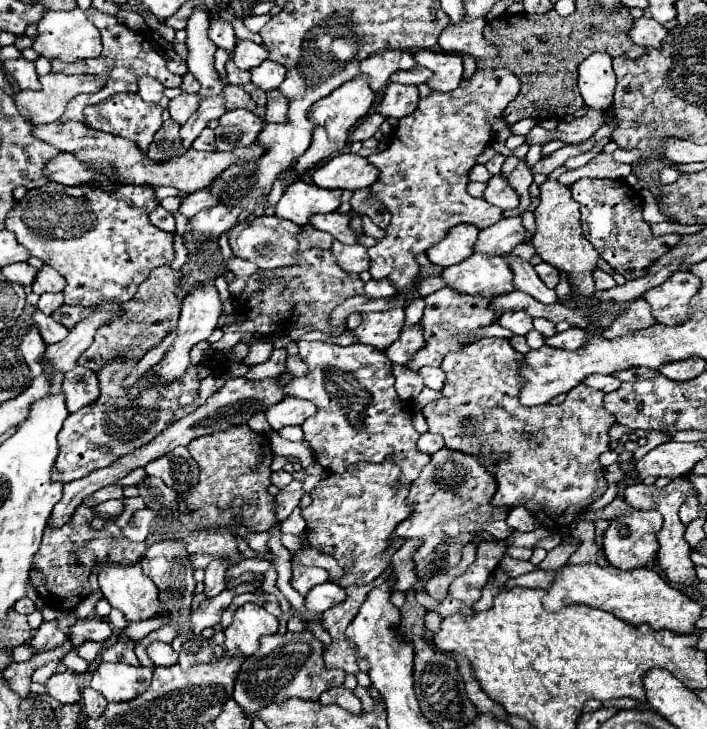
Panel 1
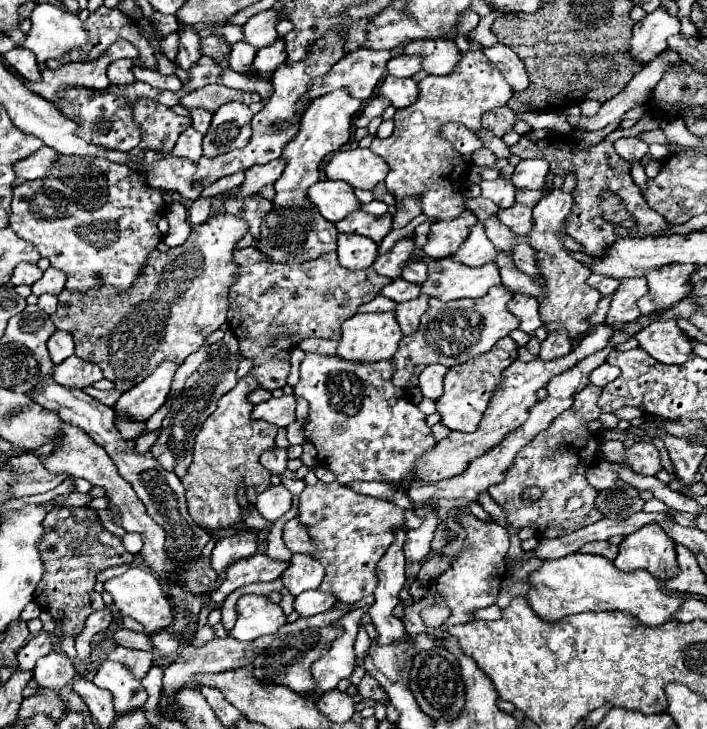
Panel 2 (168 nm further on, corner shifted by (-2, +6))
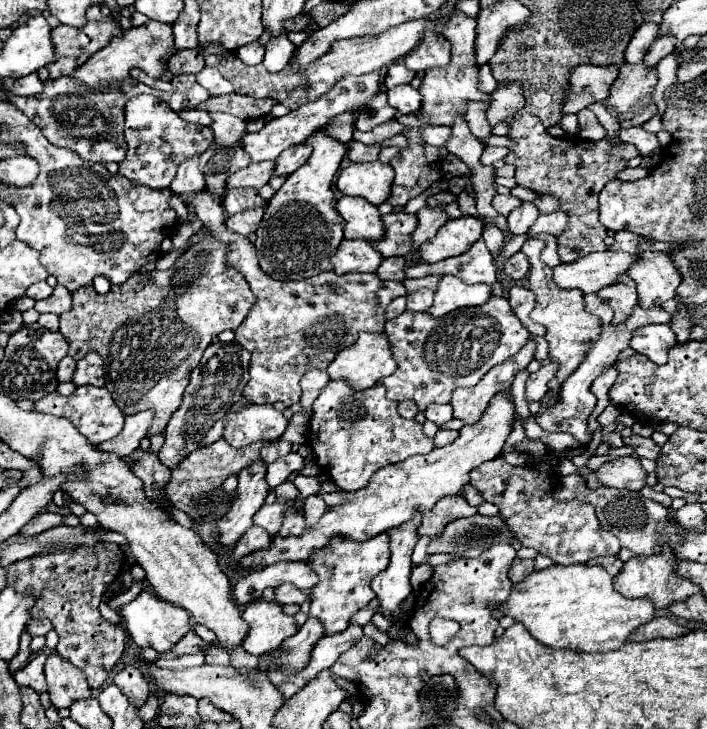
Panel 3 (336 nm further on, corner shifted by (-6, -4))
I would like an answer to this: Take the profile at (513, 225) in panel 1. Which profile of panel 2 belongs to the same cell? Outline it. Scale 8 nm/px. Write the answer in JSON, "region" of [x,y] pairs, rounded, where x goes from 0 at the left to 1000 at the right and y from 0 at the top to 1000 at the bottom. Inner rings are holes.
{"region":[[[675,305],[666,313],[663,326],[644,348],[638,348],[638,354],[644,354],[646,359],[655,359],[658,365],[683,365],[700,357],[700,340],[694,337],[680,305]]]}

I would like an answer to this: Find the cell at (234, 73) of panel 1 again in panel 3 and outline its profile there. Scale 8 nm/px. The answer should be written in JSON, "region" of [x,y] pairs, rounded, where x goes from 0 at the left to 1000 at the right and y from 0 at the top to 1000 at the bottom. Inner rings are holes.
{"region":[[[361,58],[361,60],[349,60],[349,63],[338,66],[338,69],[335,69],[335,77],[338,77],[338,82],[341,82],[344,88],[361,91],[361,88],[369,88],[372,71],[375,71],[375,63],[369,63],[369,60]]]}

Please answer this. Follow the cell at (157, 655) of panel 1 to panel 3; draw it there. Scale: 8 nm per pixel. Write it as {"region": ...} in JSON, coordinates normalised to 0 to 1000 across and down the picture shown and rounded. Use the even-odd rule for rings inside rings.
{"region":[[[267,864],[245,889],[242,889],[242,894],[245,897],[276,897],[281,889],[287,886],[287,878],[273,867],[273,864]]]}

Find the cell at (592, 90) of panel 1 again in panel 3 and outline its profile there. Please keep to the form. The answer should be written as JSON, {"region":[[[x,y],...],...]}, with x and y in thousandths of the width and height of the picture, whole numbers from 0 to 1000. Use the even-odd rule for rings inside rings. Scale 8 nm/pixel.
{"region":[[[802,156],[802,159],[796,159],[793,173],[796,173],[796,178],[799,178],[802,184],[808,184],[808,187],[816,187],[816,184],[822,181],[822,173],[819,173],[819,165],[816,165],[813,156]]]}

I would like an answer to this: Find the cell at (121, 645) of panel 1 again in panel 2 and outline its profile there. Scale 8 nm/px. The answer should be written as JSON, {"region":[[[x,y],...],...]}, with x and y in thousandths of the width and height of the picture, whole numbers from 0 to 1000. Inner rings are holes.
{"region":[[[163,889],[151,903],[157,908],[171,908],[174,914],[180,914],[180,919],[185,919],[185,925],[194,933],[202,933],[205,925],[211,922],[214,911],[216,911],[214,894],[191,894],[191,892],[182,892],[182,889]]]}

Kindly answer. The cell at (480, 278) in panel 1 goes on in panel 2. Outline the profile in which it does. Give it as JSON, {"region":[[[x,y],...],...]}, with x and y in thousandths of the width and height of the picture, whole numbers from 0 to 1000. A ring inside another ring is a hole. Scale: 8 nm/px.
{"region":[[[624,354],[607,359],[607,381],[595,401],[632,414],[649,409],[680,409],[692,401],[694,392],[703,390],[709,390],[709,381],[700,359],[663,368],[638,354]]]}

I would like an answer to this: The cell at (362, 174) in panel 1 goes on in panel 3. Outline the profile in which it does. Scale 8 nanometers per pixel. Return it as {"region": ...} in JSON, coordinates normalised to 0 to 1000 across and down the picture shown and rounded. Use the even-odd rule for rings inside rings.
{"region":[[[536,219],[519,225],[494,225],[479,236],[477,261],[482,266],[511,269],[533,283],[550,272],[556,244],[559,244],[556,230]]]}

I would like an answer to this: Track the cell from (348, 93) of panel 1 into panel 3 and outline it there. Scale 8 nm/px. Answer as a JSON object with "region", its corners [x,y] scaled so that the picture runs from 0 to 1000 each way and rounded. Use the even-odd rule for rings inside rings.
{"region":[[[463,173],[448,176],[429,198],[443,203],[437,219],[414,236],[380,274],[364,316],[361,340],[366,362],[375,376],[392,384],[431,384],[451,373],[471,370],[468,354],[485,329],[485,302],[479,302],[474,291],[477,272],[468,261],[468,250],[491,203],[463,181]]]}

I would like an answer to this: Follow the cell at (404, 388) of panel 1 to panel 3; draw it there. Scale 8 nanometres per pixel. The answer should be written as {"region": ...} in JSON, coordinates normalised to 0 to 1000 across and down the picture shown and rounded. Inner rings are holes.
{"region":[[[508,455],[502,472],[485,477],[463,505],[465,519],[491,519],[499,532],[525,532],[562,505],[545,455]]]}

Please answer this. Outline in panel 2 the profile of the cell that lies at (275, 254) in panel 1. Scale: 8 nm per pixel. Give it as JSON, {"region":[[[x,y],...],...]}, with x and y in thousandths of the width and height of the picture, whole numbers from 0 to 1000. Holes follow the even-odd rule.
{"region":[[[358,266],[355,272],[344,272],[344,274],[318,277],[318,288],[324,294],[332,294],[332,296],[349,302],[352,316],[361,324],[361,329],[366,329],[366,310],[383,285],[386,285],[386,280],[378,272],[372,272],[369,266]]]}

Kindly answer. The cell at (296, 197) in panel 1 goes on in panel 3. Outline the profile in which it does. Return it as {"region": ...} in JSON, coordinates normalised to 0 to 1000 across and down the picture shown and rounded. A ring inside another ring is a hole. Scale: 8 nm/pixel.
{"region":[[[482,269],[474,285],[479,296],[488,302],[488,326],[533,329],[536,324],[542,324],[542,305],[536,288],[519,274],[508,269]]]}

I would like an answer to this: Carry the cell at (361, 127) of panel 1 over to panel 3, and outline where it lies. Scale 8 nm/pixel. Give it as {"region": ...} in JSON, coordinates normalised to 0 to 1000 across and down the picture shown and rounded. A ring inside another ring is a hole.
{"region":[[[542,126],[542,129],[530,132],[530,137],[525,137],[525,143],[511,151],[511,156],[508,156],[505,165],[502,165],[502,176],[511,178],[511,181],[522,181],[522,178],[528,178],[530,173],[536,173],[536,170],[553,165],[553,162],[559,159],[559,154],[562,154],[562,151],[547,143],[547,132],[545,132],[545,126]]]}

